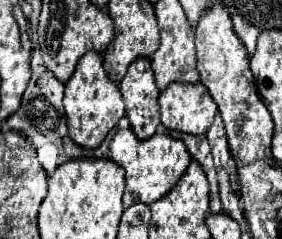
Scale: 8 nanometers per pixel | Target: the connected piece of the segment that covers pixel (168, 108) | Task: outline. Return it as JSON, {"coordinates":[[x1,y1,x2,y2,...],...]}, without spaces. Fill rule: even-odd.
{"coordinates":[[173,82,159,96,161,124,167,130,205,134,217,114,217,104,211,100,203,84]]}

